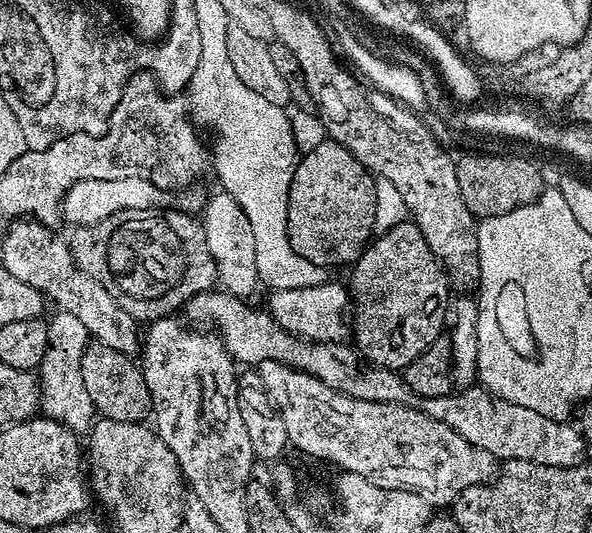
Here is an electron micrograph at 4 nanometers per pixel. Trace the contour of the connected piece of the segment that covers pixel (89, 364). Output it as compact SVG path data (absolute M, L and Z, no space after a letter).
M89 342L82 353L82 381L86 381L86 393L90 393L97 416L139 423L152 415L152 394L144 380L144 372L133 356L110 349L110 345Z

